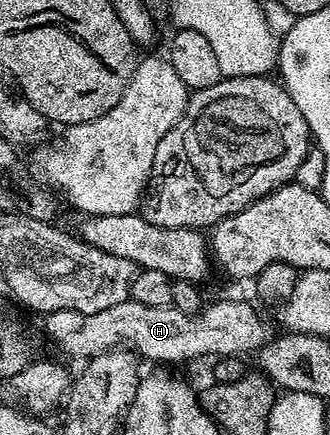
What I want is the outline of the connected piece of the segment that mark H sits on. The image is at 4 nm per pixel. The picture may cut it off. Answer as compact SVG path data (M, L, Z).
M225 298L222 302L206 305L197 314L184 314L173 305L163 308L151 308L147 304L135 301L120 302L111 308L103 308L103 312L71 312L70 310L55 310L44 315L45 330L49 338L69 358L88 360L97 354L104 354L124 344L136 352L142 359L150 358L153 362L185 362L188 358L197 358L200 354L212 356L246 356L268 344L271 331L267 323L261 319L261 314L249 302L236 302L233 298Z

